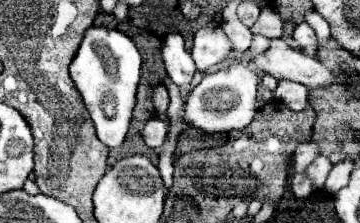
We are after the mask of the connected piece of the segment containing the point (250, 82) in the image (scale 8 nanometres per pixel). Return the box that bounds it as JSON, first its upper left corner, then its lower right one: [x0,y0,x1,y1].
[183,60,257,134]

